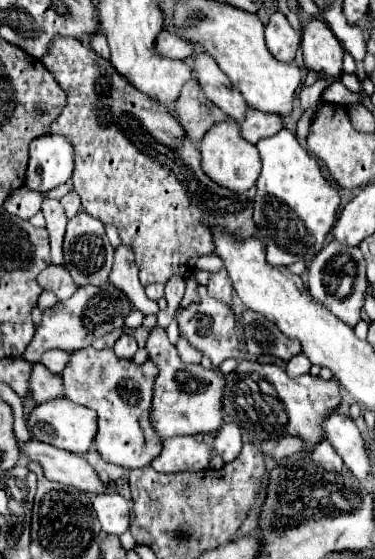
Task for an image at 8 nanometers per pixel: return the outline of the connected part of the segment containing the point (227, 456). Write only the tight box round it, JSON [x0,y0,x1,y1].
[213,423,243,463]

